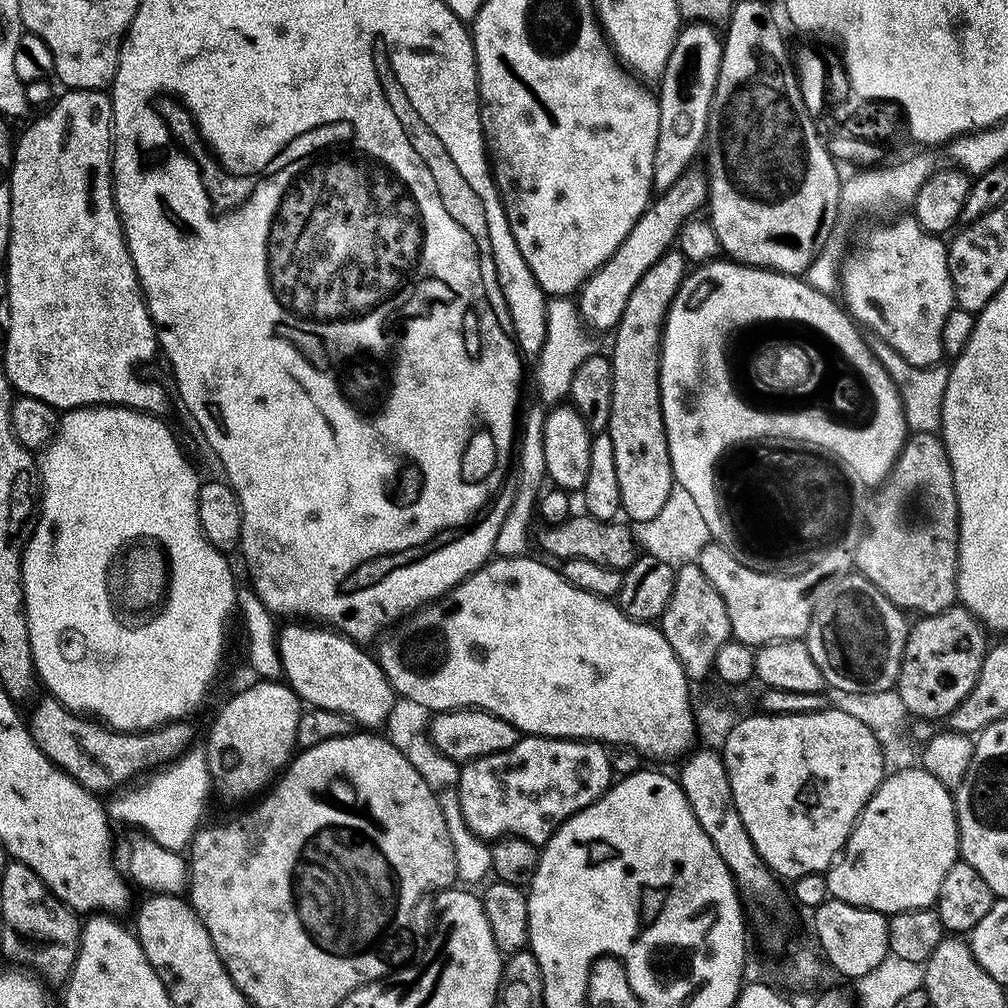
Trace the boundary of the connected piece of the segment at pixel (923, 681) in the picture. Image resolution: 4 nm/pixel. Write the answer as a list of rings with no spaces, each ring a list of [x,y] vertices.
[[[963,606],[924,614],[917,620],[920,621],[908,629],[908,641],[895,690],[901,696],[902,706],[909,717],[943,721],[962,702],[962,698],[970,694],[982,670],[990,640],[984,637],[984,625]]]

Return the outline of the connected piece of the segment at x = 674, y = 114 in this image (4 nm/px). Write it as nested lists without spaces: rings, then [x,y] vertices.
[[[688,22],[681,27],[676,36],[674,50],[670,50],[670,58],[664,67],[664,75],[659,77],[658,99],[658,146],[654,146],[654,178],[652,187],[657,193],[670,190],[678,178],[693,167],[692,159],[701,155],[704,146],[704,135],[708,133],[708,115],[714,98],[714,86],[718,82],[718,70],[722,66],[722,50],[724,41],[721,33],[711,24]]]

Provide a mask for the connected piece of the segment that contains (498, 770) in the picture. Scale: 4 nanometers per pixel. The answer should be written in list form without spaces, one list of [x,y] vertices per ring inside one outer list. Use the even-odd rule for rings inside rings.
[[[525,735],[510,750],[469,760],[460,769],[458,791],[466,826],[487,842],[505,836],[520,836],[526,842],[543,846],[574,813],[590,806],[614,783],[608,748],[595,740],[566,740],[551,736]]]

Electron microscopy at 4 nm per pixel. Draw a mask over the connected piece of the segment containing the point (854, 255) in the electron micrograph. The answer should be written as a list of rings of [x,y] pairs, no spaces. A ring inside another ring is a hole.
[[[901,215],[888,223],[892,222],[885,228],[874,229],[853,252],[851,249],[845,255],[840,270],[839,291],[844,292],[842,304],[857,325],[863,326],[869,333],[872,331],[879,343],[898,350],[898,354],[914,366],[930,368],[939,365],[944,356],[942,325],[946,323],[946,314],[950,314],[954,307],[948,246],[939,235],[924,231],[911,215]]]

